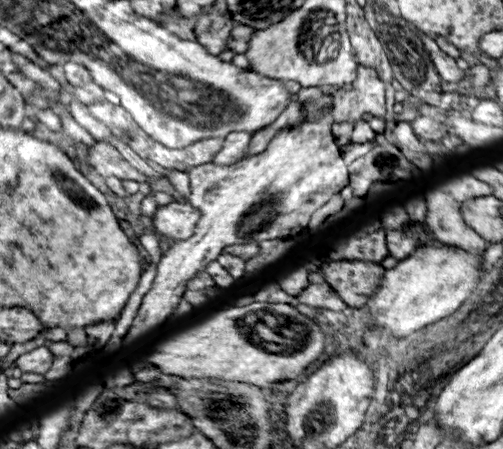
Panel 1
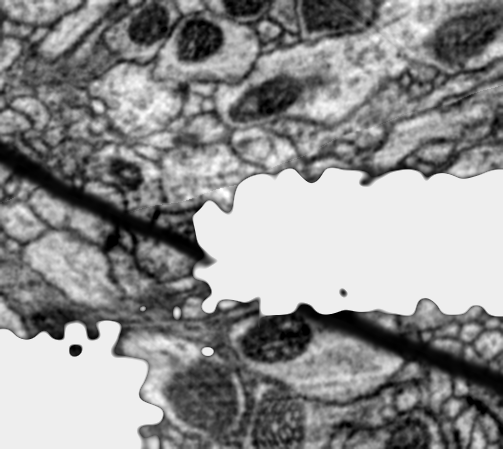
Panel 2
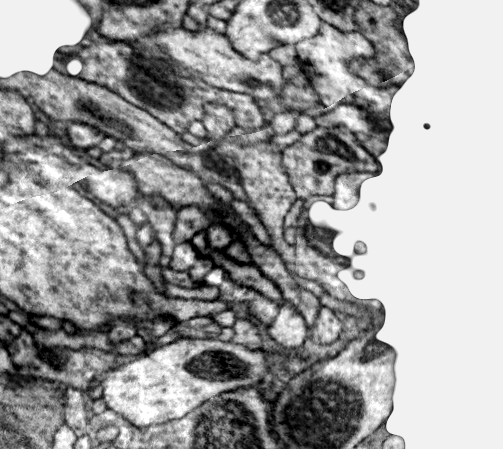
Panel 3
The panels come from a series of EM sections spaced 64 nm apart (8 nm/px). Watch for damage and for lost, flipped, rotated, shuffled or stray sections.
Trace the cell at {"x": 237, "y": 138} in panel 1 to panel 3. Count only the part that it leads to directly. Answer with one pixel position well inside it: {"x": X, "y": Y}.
{"x": 218, "y": 118}

